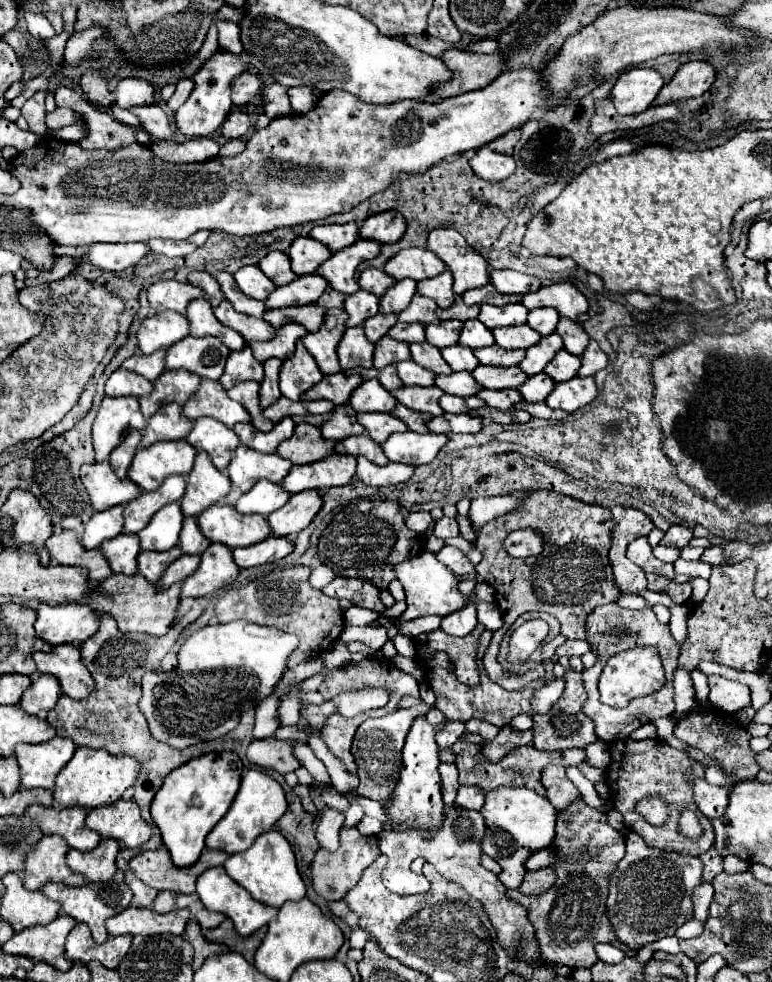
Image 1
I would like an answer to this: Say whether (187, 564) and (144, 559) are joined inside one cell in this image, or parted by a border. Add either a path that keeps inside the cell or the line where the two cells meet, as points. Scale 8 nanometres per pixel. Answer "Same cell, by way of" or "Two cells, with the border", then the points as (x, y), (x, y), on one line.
Two cells, with the border (155, 584), (160, 580), (164, 571), (183, 554)

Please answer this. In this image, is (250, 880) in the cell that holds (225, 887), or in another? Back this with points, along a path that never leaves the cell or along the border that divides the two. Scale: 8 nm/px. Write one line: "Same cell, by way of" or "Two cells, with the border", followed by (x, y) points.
Two cells, with the border (224, 866), (226, 873), (250, 893), (256, 901), (279, 908)

